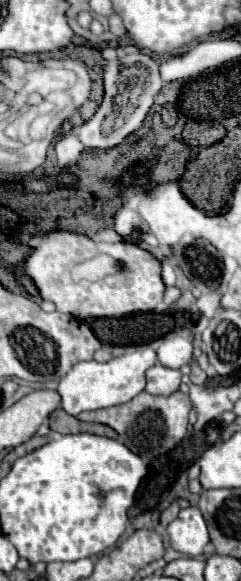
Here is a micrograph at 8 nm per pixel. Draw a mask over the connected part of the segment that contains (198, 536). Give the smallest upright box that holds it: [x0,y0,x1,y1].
[168,507,210,557]

